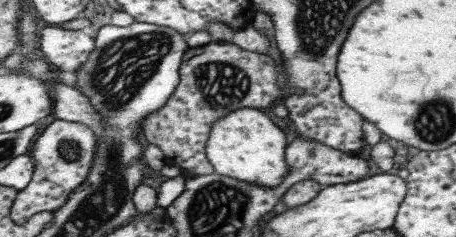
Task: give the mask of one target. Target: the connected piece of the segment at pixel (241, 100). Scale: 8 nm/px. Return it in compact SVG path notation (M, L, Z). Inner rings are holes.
M212 42L204 46L189 47L180 69L181 81L176 92L164 107L148 115L144 119L143 135L148 143L160 146L166 153L166 164L177 165L185 176L211 175L215 173L212 161L208 159L207 144L211 139L214 124L224 116L240 110L240 108L268 108L278 98L282 98L284 90L280 86L280 68L276 66L270 55L243 49L236 43Z

